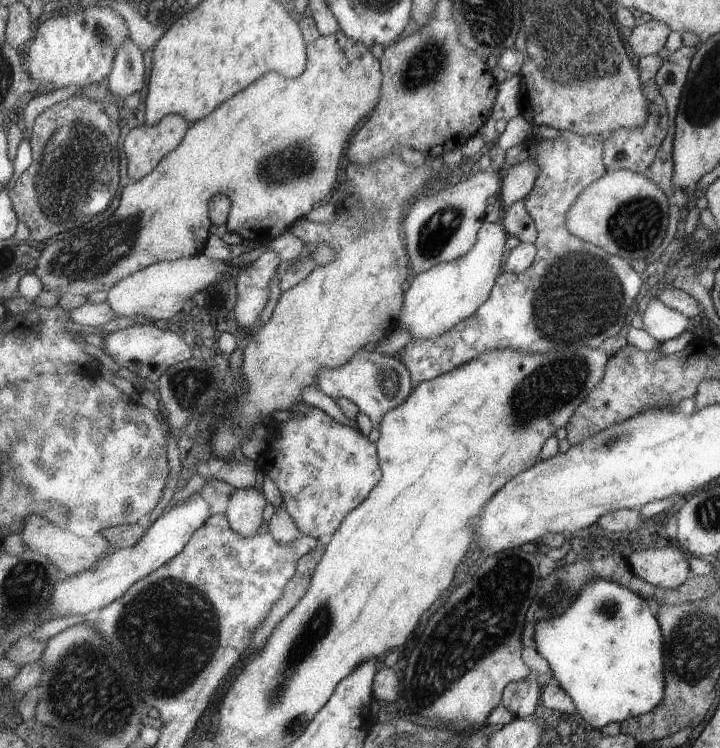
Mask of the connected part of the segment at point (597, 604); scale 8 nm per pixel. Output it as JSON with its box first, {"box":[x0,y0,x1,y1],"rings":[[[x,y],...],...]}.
{"box":[534,579,666,728],"rings":[[[607,579],[589,581],[575,597],[571,610],[547,622],[538,622],[534,630],[534,643],[534,649],[547,661],[558,686],[569,695],[581,718],[592,728],[645,714],[664,696],[666,670],[662,631],[647,602],[619,583]]]}

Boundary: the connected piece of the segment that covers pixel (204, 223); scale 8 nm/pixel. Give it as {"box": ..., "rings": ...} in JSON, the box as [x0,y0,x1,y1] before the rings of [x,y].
{"box":[33,30,382,298],"rings":[[[341,30],[327,36],[319,35],[307,45],[306,69],[297,78],[288,79],[275,71],[263,74],[263,78],[259,78],[259,82],[253,82],[251,86],[247,86],[247,90],[241,90],[239,94],[235,94],[233,100],[229,98],[227,102],[223,102],[223,106],[219,106],[219,110],[213,110],[207,118],[195,122],[191,126],[191,130],[186,132],[183,140],[170,153],[167,153],[149,174],[136,181],[129,180],[125,188],[121,190],[119,206],[113,210],[113,214],[107,220],[99,222],[97,226],[93,226],[89,230],[77,233],[68,240],[55,240],[55,242],[47,245],[41,251],[35,268],[33,268],[33,274],[40,279],[42,290],[53,292],[58,298],[63,294],[71,294],[71,296],[77,294],[81,298],[86,298],[91,292],[97,292],[98,290],[107,292],[117,285],[122,278],[133,274],[135,271],[145,269],[146,266],[157,261],[172,261],[181,257],[194,257],[196,255],[195,252],[201,252],[201,248],[203,248],[203,234],[209,228],[207,202],[215,192],[221,192],[231,200],[231,206],[225,222],[226,232],[238,234],[244,242],[257,241],[258,243],[268,242],[270,239],[285,233],[291,223],[303,218],[311,210],[311,206],[315,202],[319,202],[331,190],[331,184],[337,184],[335,178],[337,178],[339,158],[341,158],[341,152],[345,148],[347,138],[351,136],[353,126],[357,124],[357,120],[361,120],[361,116],[371,112],[376,107],[375,104],[378,104],[377,98],[380,97],[379,84],[382,84],[379,63],[371,55],[370,48],[367,48],[362,42],[355,42],[353,39],[347,38]]]}

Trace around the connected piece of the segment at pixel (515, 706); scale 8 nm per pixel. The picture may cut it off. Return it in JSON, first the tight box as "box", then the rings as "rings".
{"box":[501,678,541,717],"rings":[[[534,678],[511,681],[502,690],[501,705],[514,717],[528,717],[533,714],[541,700],[541,692]]]}

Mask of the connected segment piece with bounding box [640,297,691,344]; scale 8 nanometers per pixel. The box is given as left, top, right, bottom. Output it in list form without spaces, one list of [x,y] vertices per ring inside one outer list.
[[[658,297],[647,302],[641,315],[642,326],[655,343],[672,339],[680,332],[690,327],[691,320],[679,311],[665,306]]]

